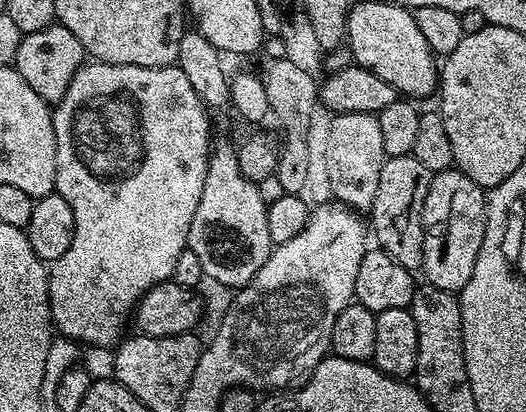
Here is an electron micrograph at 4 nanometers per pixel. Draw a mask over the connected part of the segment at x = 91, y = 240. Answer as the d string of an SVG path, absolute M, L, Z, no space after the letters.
M86 62L72 78L64 98L53 105L54 133L56 134L56 182L54 192L72 206L74 233L72 246L60 254L49 265L48 298L50 299L50 318L53 327L61 335L76 340L83 345L95 344L98 348L113 349L123 339L127 331L126 323L131 323L138 301L152 286L162 284L173 277L176 262L180 254L188 246L192 214L196 214L196 206L200 206L200 194L204 194L204 178L208 174L208 162L212 147L210 136L211 113L206 111L196 90L192 90L192 82L184 78L184 70L176 66L168 68L145 68L144 66L124 66L123 64L103 64Z

